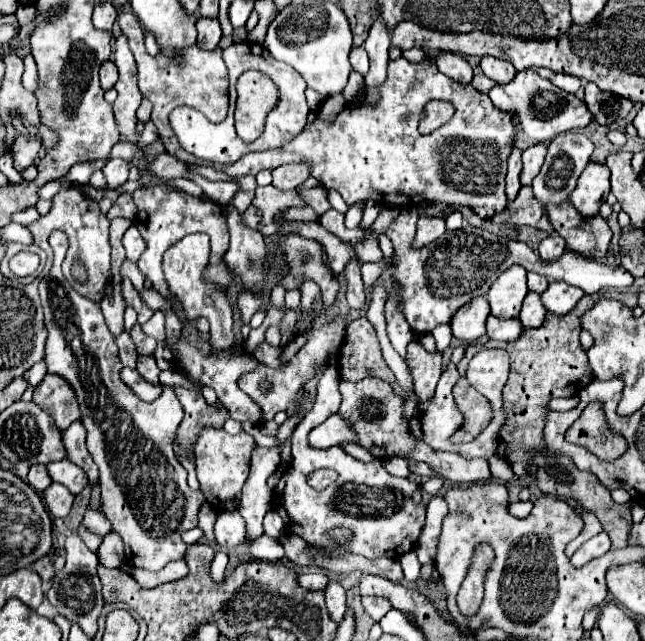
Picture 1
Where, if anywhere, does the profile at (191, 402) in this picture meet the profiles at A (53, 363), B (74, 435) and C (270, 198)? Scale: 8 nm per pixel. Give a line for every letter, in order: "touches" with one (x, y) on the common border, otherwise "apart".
A: touches (182, 409)
B: apart
C: apart

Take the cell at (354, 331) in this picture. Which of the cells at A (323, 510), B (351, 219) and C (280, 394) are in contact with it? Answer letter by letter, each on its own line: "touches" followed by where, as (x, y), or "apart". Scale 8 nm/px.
A: touches (338, 372)
B: apart
C: touches (343, 337)

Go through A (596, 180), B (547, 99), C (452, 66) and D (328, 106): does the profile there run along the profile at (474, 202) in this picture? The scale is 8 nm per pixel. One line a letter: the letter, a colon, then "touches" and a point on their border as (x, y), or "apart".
A: apart
B: touches (499, 108)
C: touches (447, 75)
D: touches (334, 116)

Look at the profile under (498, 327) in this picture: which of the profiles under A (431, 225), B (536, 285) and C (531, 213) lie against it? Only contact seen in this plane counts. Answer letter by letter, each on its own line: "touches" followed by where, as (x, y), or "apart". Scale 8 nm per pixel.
A: apart
B: apart
C: apart

